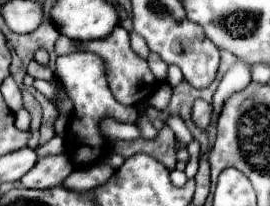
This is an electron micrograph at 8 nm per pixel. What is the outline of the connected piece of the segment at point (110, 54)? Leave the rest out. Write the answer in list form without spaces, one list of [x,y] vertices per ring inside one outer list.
[[[115,27],[113,33],[105,39],[97,39],[97,41],[73,41],[65,35],[61,35],[55,43],[55,51],[57,55],[69,55],[69,53],[75,53],[75,51],[87,51],[87,53],[95,53],[97,57],[101,55],[105,67],[107,67],[107,79],[109,79],[109,87],[115,95],[115,99],[119,103],[125,103],[125,105],[135,105],[139,101],[145,101],[151,91],[153,91],[153,73],[151,69],[147,67],[147,61],[141,59],[139,55],[135,55],[129,47],[129,33],[123,29],[123,27]]]

